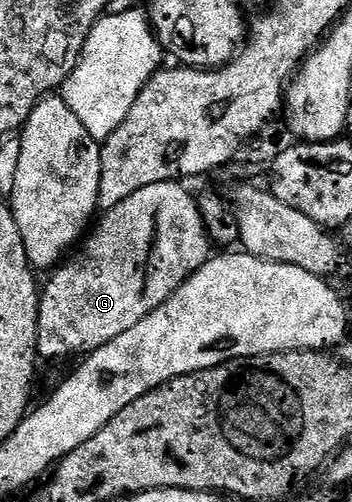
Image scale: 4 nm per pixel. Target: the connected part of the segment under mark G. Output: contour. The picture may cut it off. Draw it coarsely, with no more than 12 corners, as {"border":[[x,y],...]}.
{"border":[[149,183],[48,276],[40,358],[137,327],[208,261],[196,194]]}

